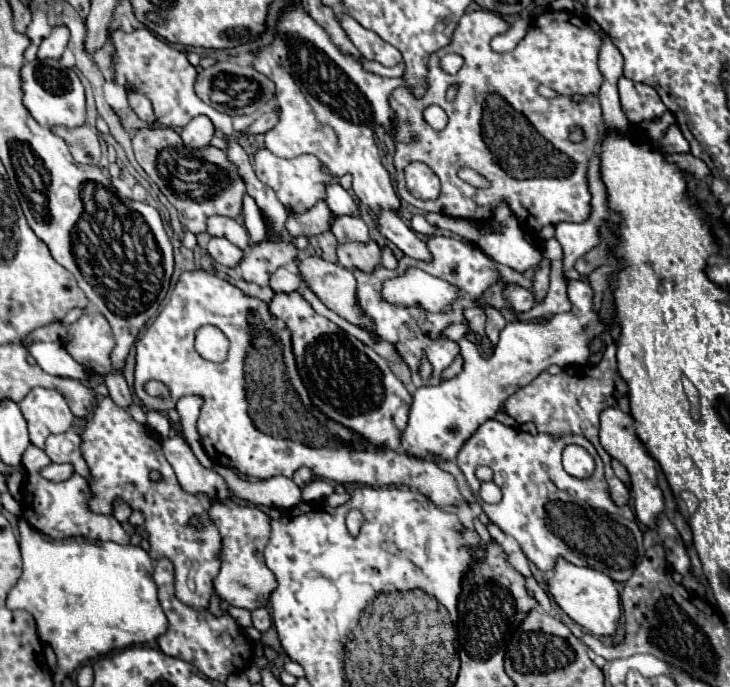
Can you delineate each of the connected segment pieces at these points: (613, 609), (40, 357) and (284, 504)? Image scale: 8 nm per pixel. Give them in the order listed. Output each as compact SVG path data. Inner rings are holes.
M557 558L547 584L549 584L549 592L555 598L557 606L569 618L581 624L587 632L597 634L597 636L607 636L615 632L617 622L621 618L621 604L619 604L617 586L607 574L593 570L593 568L585 568L585 566L575 566L567 562L565 558Z
M35 342L28 352L33 356L38 366L47 374L53 376L67 376L75 380L85 380L87 374L81 364L77 364L63 344L59 342Z
M213 466L227 482L229 492L245 500L253 506L267 506L267 508L293 508L301 502L301 488L285 476L273 476L267 480L243 480L231 468Z

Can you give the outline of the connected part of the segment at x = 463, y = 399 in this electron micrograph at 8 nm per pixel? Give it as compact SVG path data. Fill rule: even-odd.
M569 280L567 294L573 304L571 312L555 314L545 322L508 323L501 330L499 346L489 360L485 360L479 354L476 344L466 338L470 332L467 326L449 326L445 330L445 336L459 342L461 356L465 360L463 370L459 376L437 386L423 386L415 390L409 424L401 436L401 446L405 448L405 452L415 458L433 462L455 460L463 442L477 430L477 426L493 418L503 408L503 402L505 398L509 398L509 394L527 386L551 364L557 364L561 368L585 366L589 358L589 342L597 336L595 326L599 326L599 316L591 308L593 290L589 284L581 284L581 280Z

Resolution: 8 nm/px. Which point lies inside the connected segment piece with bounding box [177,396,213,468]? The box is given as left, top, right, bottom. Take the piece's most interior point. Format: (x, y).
(189, 407)

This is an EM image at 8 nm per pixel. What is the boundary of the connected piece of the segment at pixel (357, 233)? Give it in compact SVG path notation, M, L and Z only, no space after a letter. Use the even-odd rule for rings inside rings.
M333 216L333 226L331 232L335 234L337 242L349 242L349 240L359 240L359 242L369 242L369 232L367 224L359 216Z

